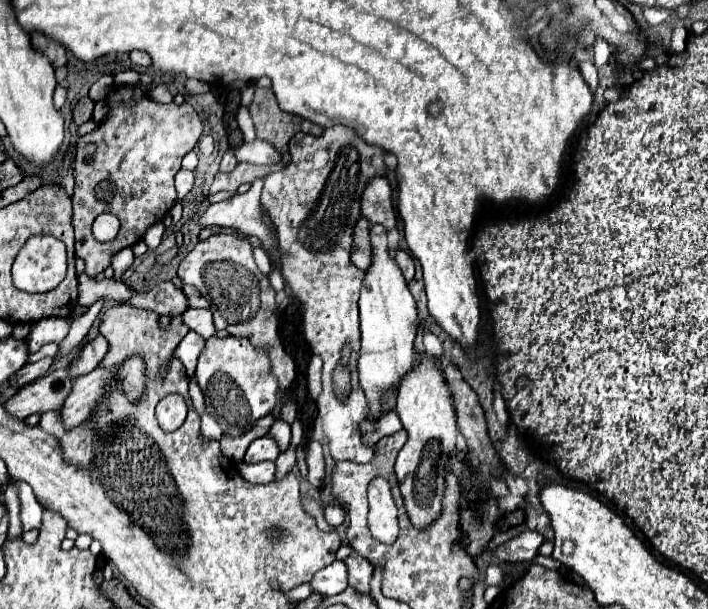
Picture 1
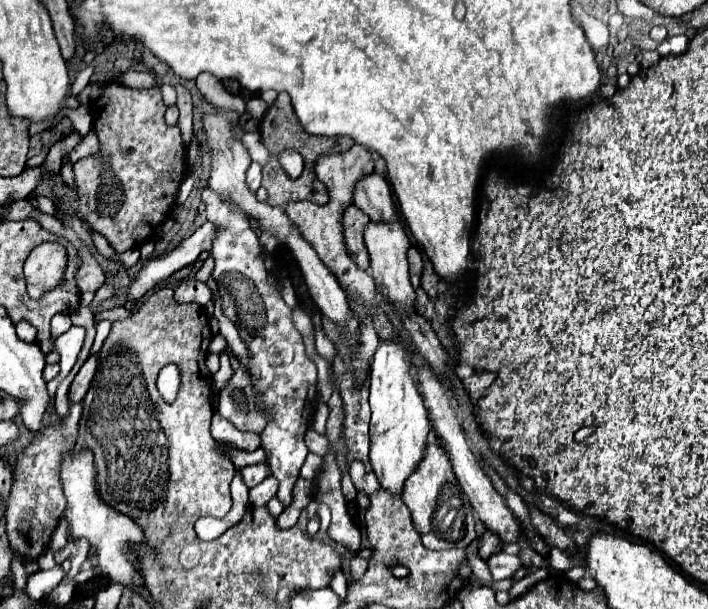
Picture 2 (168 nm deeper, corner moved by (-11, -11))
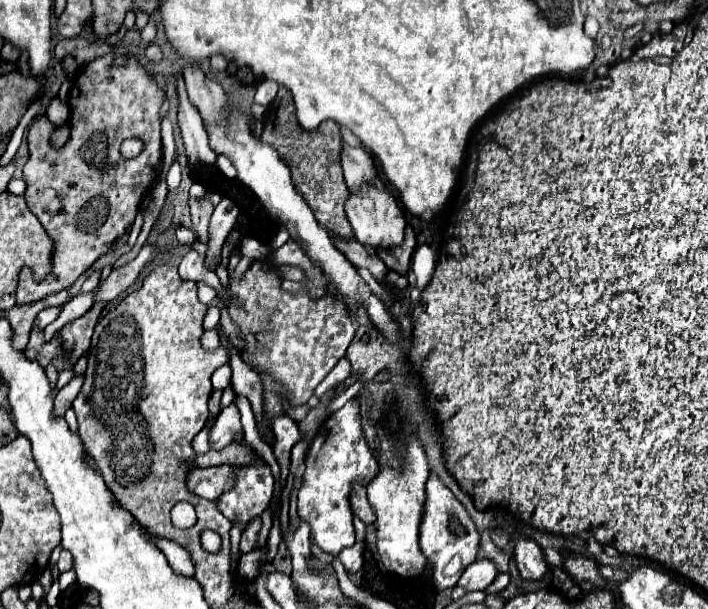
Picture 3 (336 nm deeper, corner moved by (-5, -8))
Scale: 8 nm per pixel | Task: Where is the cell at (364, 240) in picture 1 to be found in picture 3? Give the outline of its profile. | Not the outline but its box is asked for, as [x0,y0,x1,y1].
[261,87,353,241]

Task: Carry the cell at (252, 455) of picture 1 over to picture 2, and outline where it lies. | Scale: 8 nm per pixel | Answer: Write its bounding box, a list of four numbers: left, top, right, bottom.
[241,462,271,488]

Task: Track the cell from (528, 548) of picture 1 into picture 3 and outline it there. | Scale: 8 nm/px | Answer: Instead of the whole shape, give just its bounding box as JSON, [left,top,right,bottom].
[459,559,497,591]

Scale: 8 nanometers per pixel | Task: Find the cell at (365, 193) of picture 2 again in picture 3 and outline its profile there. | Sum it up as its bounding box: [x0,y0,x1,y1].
[341,143,377,193]

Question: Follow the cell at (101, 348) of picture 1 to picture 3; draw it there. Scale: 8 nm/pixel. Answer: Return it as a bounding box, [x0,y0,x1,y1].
[55,375,83,417]

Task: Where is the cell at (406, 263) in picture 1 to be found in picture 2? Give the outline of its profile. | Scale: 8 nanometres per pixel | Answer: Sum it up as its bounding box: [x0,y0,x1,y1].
[409,248,423,288]

